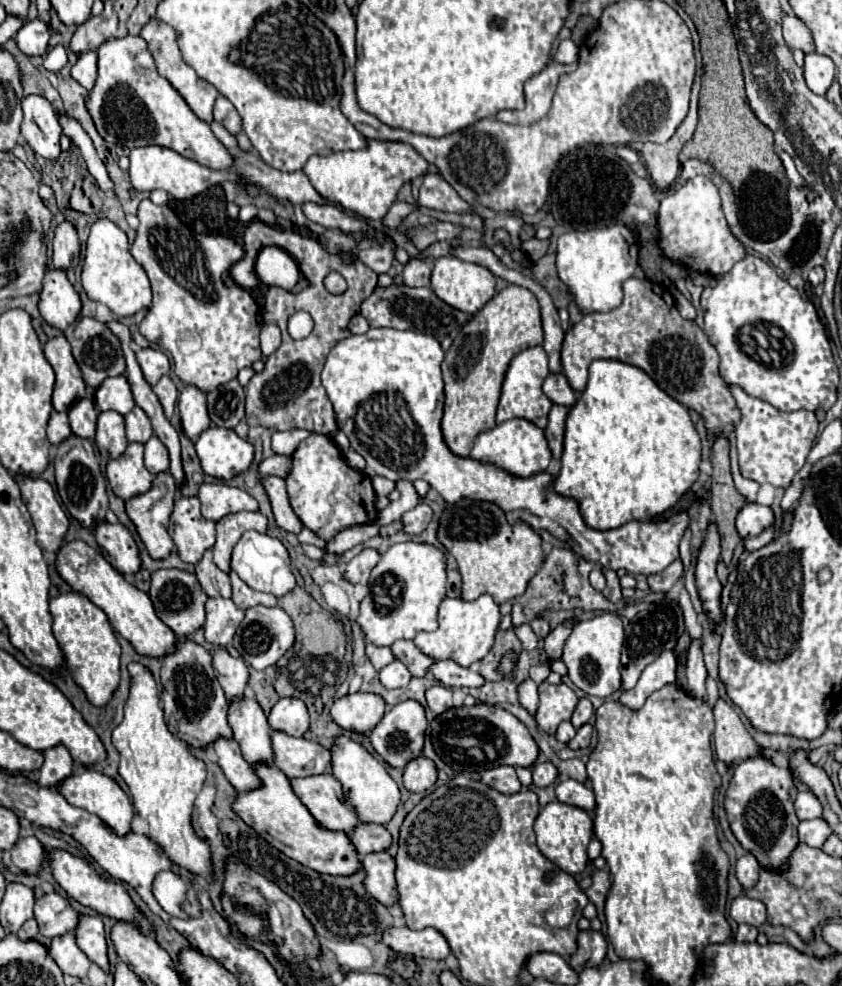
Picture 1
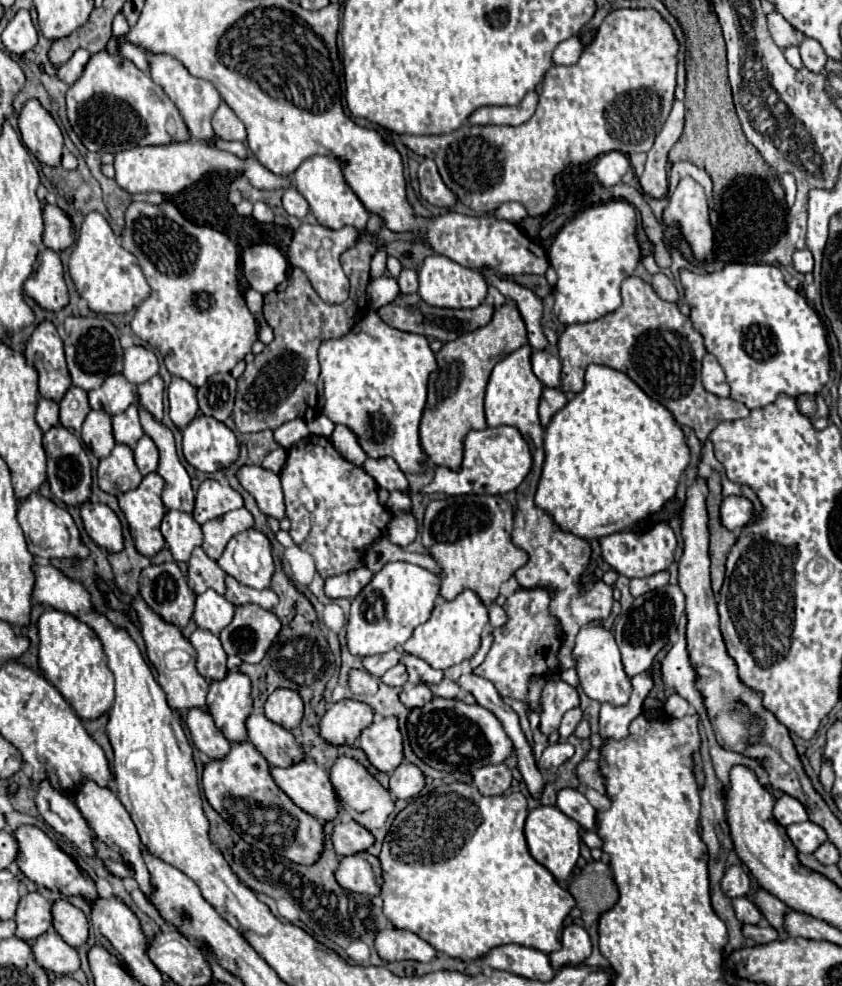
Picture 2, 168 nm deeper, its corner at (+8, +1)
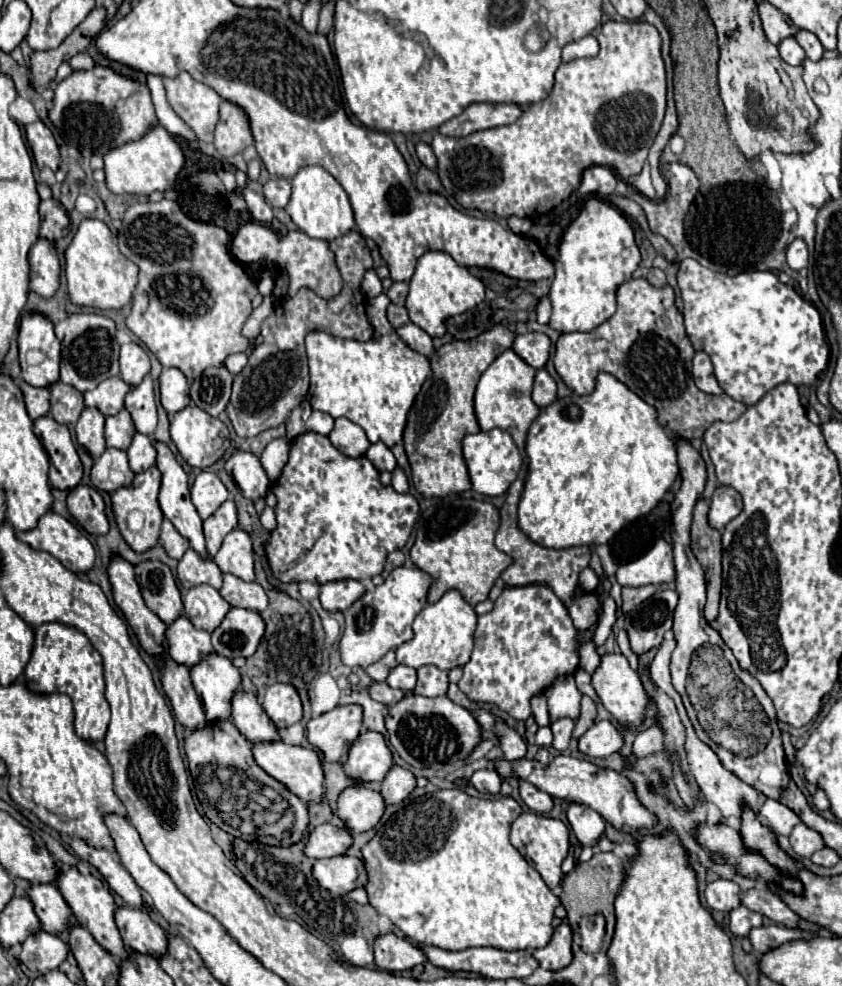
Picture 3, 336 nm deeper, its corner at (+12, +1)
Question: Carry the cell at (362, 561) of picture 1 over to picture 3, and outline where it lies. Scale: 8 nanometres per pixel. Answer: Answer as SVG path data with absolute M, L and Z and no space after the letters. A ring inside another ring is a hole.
M336 580L320 586L320 602L324 610L346 610L358 596L366 592L360 580Z

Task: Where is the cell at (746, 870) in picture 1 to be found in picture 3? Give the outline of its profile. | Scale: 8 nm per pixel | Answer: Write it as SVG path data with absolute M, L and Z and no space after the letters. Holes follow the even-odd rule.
M718 878L706 886L706 902L710 908L720 912L730 912L732 908L738 908L742 904L740 900L740 886L732 880Z

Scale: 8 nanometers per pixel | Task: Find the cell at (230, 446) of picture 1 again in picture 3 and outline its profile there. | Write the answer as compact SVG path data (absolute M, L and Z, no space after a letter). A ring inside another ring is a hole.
M188 406L182 412L174 414L172 424L170 424L170 436L172 436L172 442L176 444L180 456L190 466L200 468L200 470L206 470L208 466L216 464L224 456L226 448L230 446L230 436L228 436L226 424L222 420L212 418L210 414L202 412L200 408L194 408L194 406Z

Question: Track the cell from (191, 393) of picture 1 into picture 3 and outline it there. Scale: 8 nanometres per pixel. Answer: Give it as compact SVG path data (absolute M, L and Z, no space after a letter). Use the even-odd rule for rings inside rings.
M166 368L160 376L160 402L168 414L176 414L190 404L190 384L178 368Z

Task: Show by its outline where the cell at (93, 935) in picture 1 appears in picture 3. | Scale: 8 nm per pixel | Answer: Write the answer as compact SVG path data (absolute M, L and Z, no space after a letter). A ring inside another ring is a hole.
M54 884L32 886L28 890L28 896L30 896L34 910L36 910L40 922L42 922L42 928L46 932L62 934L68 930L72 910Z

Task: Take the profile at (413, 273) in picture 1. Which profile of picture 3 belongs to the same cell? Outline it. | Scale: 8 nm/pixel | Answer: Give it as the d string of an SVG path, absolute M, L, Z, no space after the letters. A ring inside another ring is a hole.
M394 282L386 294L394 304L404 304L408 296L408 282Z

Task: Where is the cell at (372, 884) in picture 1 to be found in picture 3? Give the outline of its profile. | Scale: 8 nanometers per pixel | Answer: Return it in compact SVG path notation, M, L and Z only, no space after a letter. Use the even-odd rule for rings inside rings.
M336 856L314 864L314 878L322 888L334 894L348 894L356 888L366 888L368 874L364 862L354 856Z

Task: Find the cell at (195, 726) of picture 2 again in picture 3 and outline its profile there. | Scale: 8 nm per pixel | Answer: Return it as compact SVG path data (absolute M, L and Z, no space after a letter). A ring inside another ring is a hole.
M166 658L166 666L164 670L160 670L160 674L164 692L170 698L176 720L186 730L202 730L204 726L208 726L202 702L198 700L190 680L190 670L182 668L180 664L174 664L172 658Z

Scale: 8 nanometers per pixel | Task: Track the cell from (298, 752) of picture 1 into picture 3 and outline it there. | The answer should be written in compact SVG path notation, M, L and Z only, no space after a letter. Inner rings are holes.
M238 690L232 698L232 722L250 744L280 740L276 724L266 716L256 696L244 690Z

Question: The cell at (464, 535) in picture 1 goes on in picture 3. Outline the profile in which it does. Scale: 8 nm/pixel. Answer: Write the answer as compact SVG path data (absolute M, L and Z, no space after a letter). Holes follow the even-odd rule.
M446 496L426 510L416 522L416 542L410 550L412 562L432 576L428 602L434 604L448 590L458 590L472 606L486 600L496 578L512 564L510 556L494 546L500 512L494 504L466 496Z

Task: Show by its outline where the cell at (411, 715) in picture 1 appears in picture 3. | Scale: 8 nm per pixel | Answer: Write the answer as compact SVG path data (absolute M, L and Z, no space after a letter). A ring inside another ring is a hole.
M364 730L350 746L344 768L354 778L360 778L368 784L380 784L392 764L392 752L384 736L374 730Z

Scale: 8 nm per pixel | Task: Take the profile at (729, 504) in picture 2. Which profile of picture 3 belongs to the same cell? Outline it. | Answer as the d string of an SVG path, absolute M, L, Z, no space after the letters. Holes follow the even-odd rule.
M720 486L712 500L710 500L710 512L708 512L708 522L712 528L722 530L730 520L734 520L742 512L742 496L730 488L730 486Z

